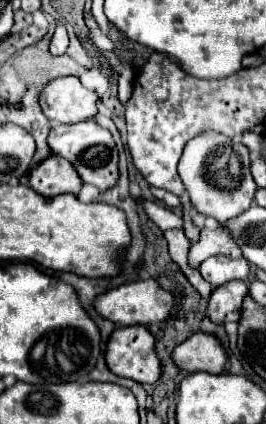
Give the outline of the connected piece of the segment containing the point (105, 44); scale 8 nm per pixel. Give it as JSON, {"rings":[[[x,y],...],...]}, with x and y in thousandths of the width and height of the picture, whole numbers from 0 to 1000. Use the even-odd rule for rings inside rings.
{"rings":[[[335,38],[335,42],[327,42],[327,61],[335,61],[335,71],[342,71],[342,85],[350,85],[357,108],[365,108],[380,123],[440,123],[432,104],[425,104],[402,85],[387,85],[387,80],[380,80],[380,71],[372,71],[372,61],[365,61],[365,52],[357,52],[357,42],[350,42],[350,38]]]}

